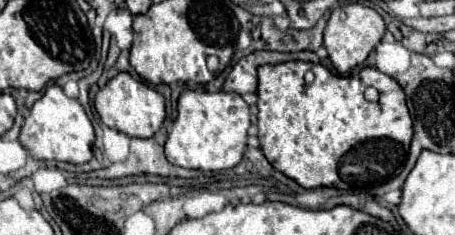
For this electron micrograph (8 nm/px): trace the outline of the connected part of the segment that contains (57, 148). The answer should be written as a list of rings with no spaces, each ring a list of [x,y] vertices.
[[[51,84],[45,94],[33,104],[29,116],[19,134],[21,146],[29,152],[35,160],[63,160],[71,164],[83,164],[93,158],[91,146],[95,140],[93,124],[87,118],[85,108],[79,104],[77,98],[69,98],[61,86]]]

